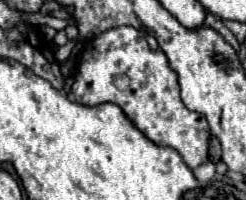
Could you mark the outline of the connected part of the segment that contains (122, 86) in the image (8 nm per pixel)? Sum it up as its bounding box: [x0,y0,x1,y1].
[72,26,210,168]

